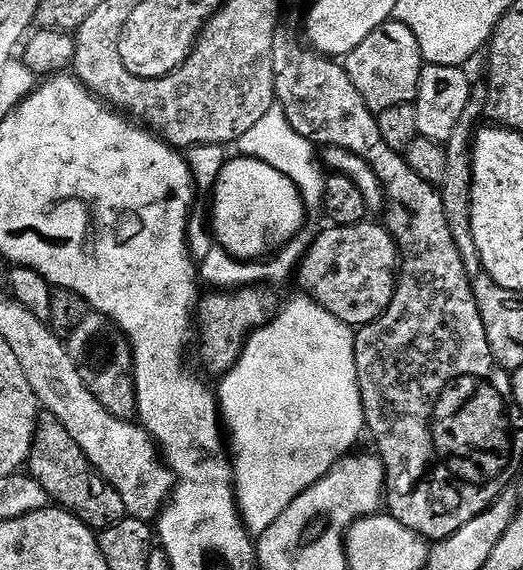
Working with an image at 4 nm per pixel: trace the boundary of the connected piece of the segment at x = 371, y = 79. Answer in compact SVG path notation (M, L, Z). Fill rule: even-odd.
M397 20L381 22L368 35L364 44L345 55L344 65L352 84L364 96L366 107L372 112L381 112L393 106L405 106L413 103L418 96L418 85L422 75L423 61L420 44L404 23Z

